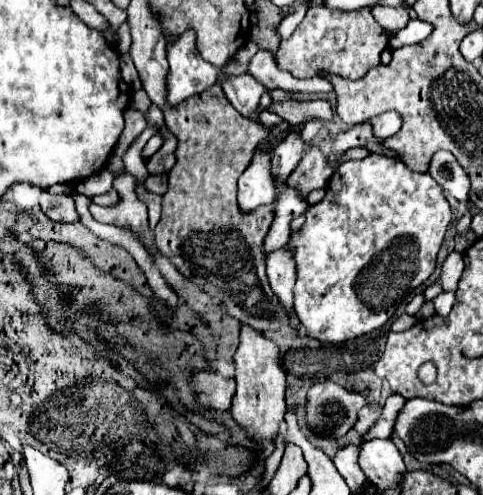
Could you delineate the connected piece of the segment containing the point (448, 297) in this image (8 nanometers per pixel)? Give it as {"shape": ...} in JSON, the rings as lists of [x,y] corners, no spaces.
{"shape":[[[442,293],[440,297],[436,297],[434,307],[436,307],[438,315],[448,315],[454,307],[454,293]]]}

